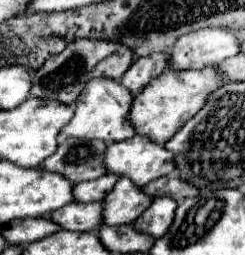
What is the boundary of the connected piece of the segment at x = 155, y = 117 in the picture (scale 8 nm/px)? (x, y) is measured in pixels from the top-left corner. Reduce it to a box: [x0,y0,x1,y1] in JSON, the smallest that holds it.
[128,66,222,144]

